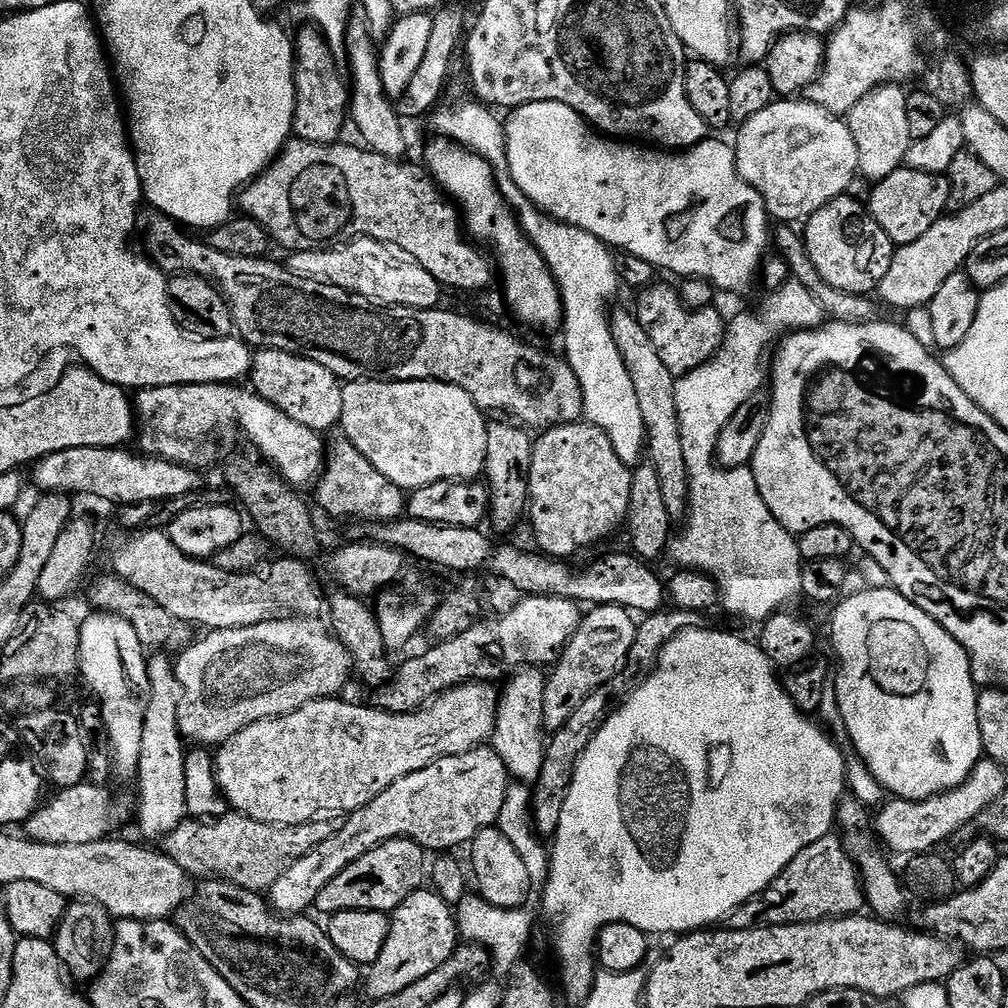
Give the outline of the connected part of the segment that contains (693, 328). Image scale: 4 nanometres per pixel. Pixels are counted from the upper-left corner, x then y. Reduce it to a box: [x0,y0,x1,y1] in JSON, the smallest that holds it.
[634,282,725,378]

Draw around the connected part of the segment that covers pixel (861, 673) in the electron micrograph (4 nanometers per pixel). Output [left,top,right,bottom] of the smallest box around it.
[832,586,984,800]

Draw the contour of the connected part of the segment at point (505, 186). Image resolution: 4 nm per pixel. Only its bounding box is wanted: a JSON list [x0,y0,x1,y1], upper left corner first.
[431,102,646,462]

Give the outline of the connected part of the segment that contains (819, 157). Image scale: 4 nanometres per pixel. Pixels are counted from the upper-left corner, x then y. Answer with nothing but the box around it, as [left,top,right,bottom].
[734,98,858,222]

